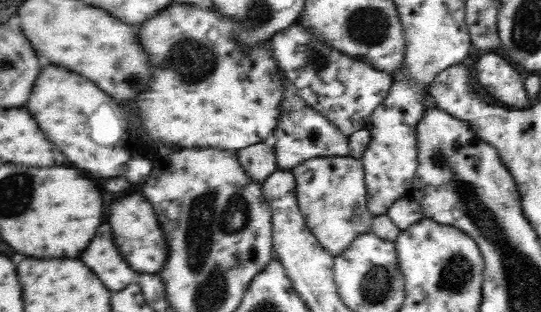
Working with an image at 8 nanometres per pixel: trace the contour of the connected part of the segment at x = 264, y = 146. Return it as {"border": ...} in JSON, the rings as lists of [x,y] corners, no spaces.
{"border":[[[272,140],[260,142],[240,148],[237,156],[240,157],[241,164],[245,171],[253,176],[254,180],[264,181],[270,176],[274,176],[280,171],[277,165],[276,149]]]}

